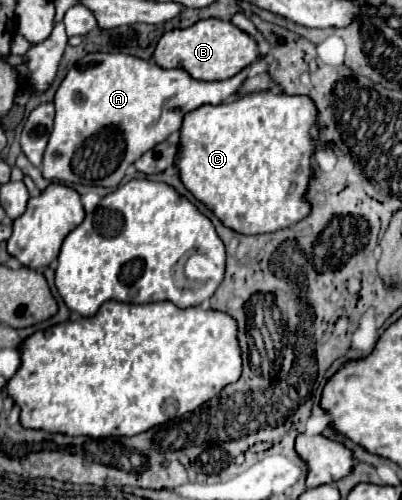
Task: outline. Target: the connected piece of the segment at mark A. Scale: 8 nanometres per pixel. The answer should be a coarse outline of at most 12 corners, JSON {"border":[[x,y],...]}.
{"border":[[87,54],[55,92],[47,180],[115,188],[201,82],[154,59]]}

